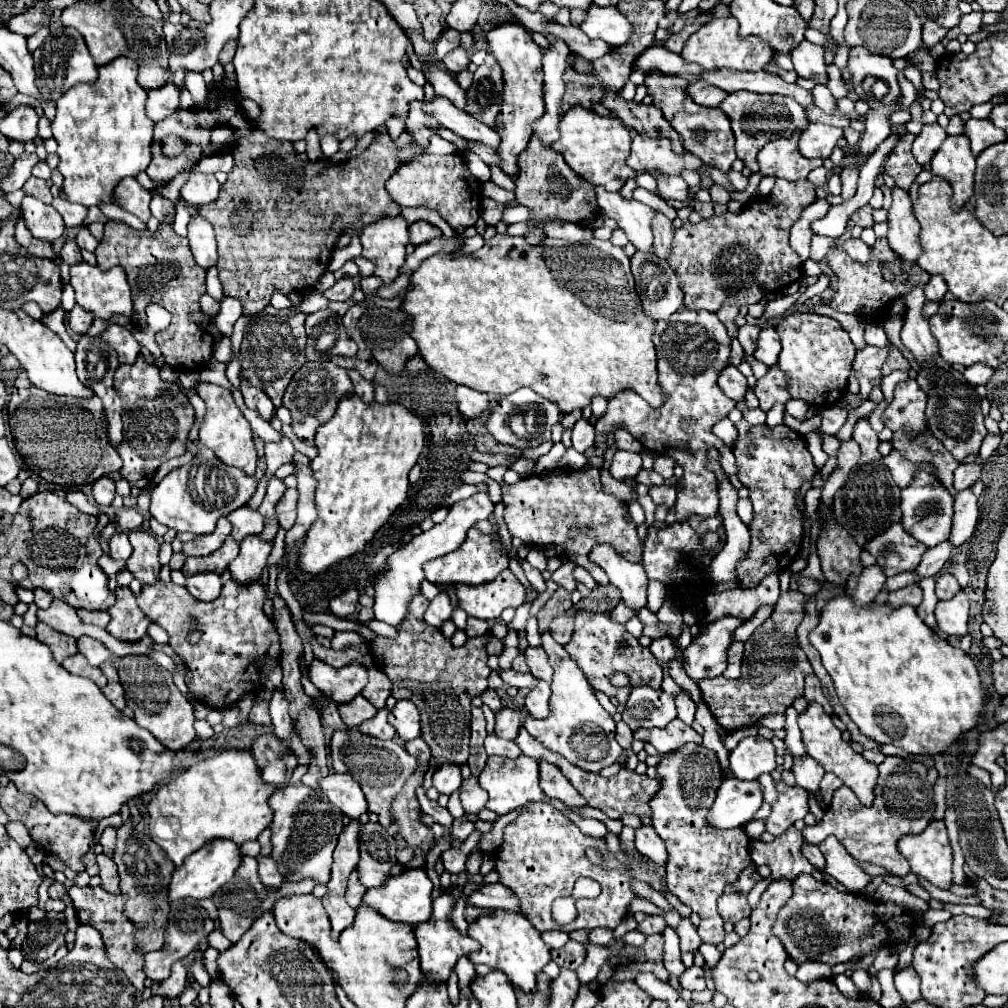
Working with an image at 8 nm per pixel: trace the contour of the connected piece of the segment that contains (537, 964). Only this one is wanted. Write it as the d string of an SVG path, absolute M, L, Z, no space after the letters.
M494 910L492 914L478 916L468 926L468 934L480 942L480 950L468 954L472 964L486 964L502 970L510 982L522 990L530 992L536 988L536 972L540 972L550 962L550 946L542 940L542 934L532 928L526 916L510 910Z

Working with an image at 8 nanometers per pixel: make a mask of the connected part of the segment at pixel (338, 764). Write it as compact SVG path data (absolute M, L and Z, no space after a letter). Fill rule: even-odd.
M356 728L348 730L334 730L330 740L330 756L332 756L332 768L336 772L350 772L352 778L360 784L366 800L368 810L378 814L378 822L388 828L390 824L390 806L394 802L394 796L404 788L406 780L416 772L418 760L410 756L404 746L396 744L394 740L380 740L368 734L362 734Z

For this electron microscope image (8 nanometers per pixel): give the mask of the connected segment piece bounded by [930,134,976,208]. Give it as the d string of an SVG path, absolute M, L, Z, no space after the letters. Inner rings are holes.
M964 134L948 136L944 144L938 148L938 152L932 156L930 166L932 174L940 174L952 182L954 208L960 208L966 200L974 196L972 184L974 184L976 156L968 148L968 138Z

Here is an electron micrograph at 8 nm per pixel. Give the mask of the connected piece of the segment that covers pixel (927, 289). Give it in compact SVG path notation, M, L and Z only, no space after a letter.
M930 276L930 280L928 280L928 284L924 286L924 294L926 294L926 298L928 300L942 300L942 296L946 294L946 282L944 282L944 278L942 276Z

